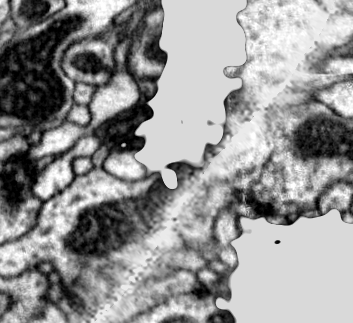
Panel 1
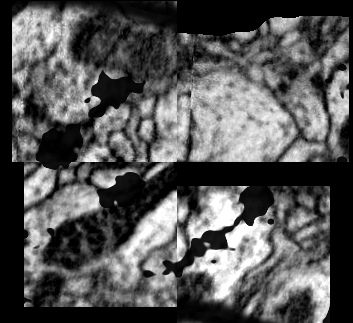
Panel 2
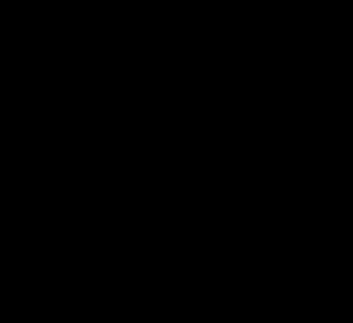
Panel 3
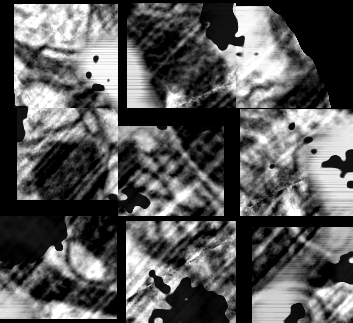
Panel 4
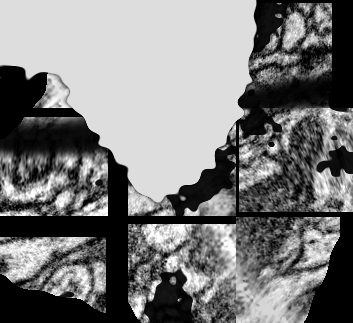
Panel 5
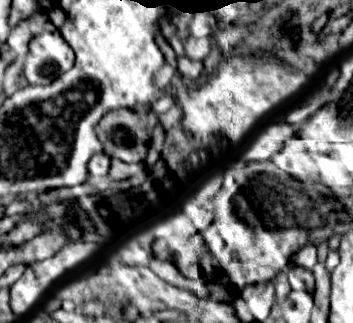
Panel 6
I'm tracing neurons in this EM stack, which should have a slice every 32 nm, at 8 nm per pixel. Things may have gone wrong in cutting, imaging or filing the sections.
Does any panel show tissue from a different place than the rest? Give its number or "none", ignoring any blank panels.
5

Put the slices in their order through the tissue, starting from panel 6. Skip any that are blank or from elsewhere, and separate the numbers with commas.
6, 4, 2, 1

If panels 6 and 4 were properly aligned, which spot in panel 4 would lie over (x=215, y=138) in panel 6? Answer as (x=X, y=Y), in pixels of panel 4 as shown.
(x=223, y=64)

